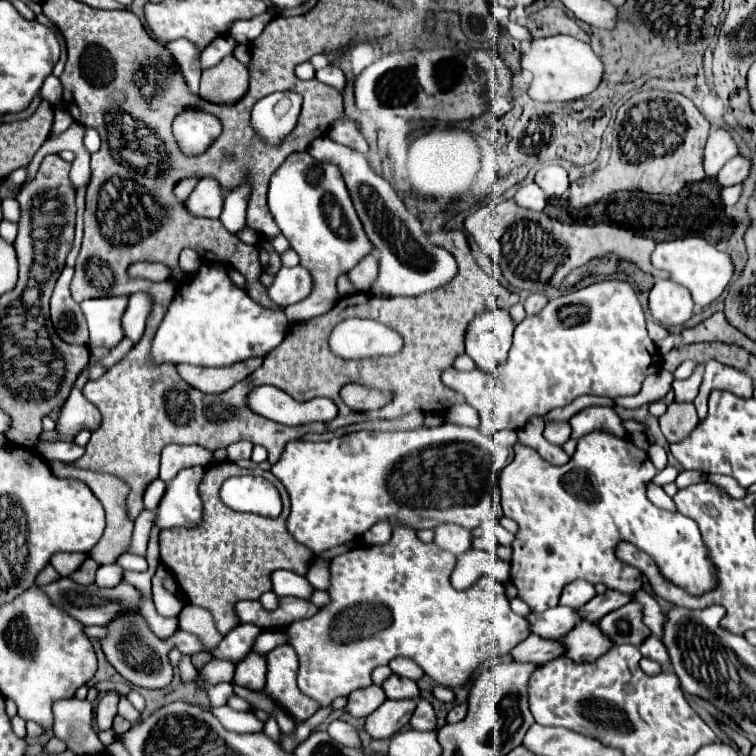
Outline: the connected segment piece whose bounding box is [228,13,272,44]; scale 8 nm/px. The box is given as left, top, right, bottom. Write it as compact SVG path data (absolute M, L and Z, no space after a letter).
M262 13L260 17L250 20L234 21L228 29L228 35L234 37L240 44L249 44L262 33L264 25L270 19L272 19L272 13Z

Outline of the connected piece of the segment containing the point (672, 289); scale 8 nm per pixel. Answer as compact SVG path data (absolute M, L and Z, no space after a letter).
M658 279L650 291L650 313L662 325L684 325L692 317L690 291L670 279Z

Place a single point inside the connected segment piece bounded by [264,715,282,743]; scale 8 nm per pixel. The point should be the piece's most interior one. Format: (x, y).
(271, 728)

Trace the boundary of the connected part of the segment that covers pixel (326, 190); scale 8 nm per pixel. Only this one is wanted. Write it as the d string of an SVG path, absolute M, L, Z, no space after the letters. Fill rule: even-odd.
M308 151L292 153L272 175L270 179L270 191L268 191L268 207L284 233L284 237L290 241L290 247L300 255L300 265L306 267L312 273L314 279L314 291L312 297L304 299L294 305L284 308L284 314L289 322L298 323L298 321L309 320L316 316L327 313L340 299L336 291L336 279L342 273L348 273L360 257L368 255L372 251L372 243L366 237L362 223L354 211L354 205L350 201L348 189L340 177L340 171L332 163L320 163L316 161Z

